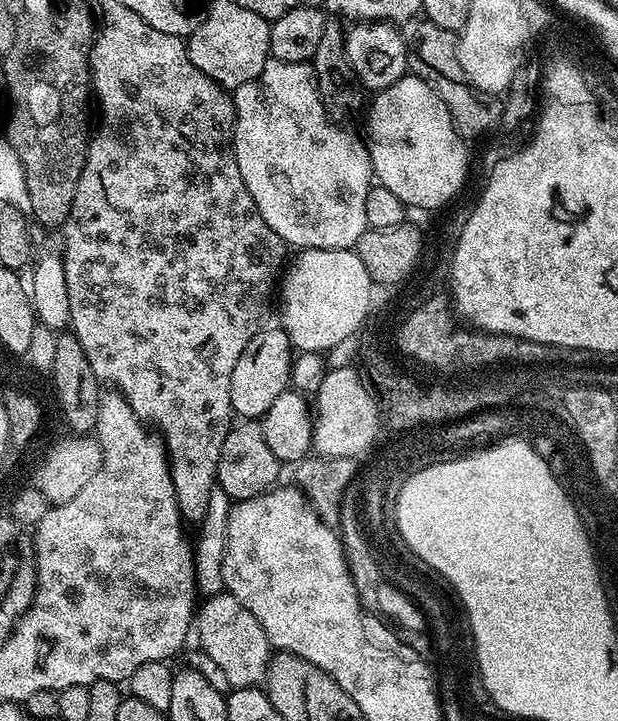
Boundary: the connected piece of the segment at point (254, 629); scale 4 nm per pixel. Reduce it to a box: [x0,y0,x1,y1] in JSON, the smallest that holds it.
[194,591,274,688]

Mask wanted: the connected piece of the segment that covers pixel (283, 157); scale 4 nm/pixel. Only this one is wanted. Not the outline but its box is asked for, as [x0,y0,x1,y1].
[232,58,374,250]

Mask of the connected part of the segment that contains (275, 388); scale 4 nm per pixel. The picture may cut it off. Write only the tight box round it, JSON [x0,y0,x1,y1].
[230,327,294,418]

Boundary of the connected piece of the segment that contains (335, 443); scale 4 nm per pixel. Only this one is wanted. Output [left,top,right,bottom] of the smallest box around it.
[312,367,377,458]

